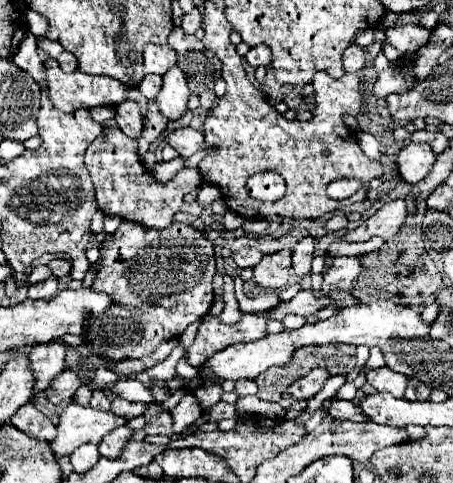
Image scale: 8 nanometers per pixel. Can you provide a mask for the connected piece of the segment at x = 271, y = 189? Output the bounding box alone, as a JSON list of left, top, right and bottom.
[246,171,286,202]

